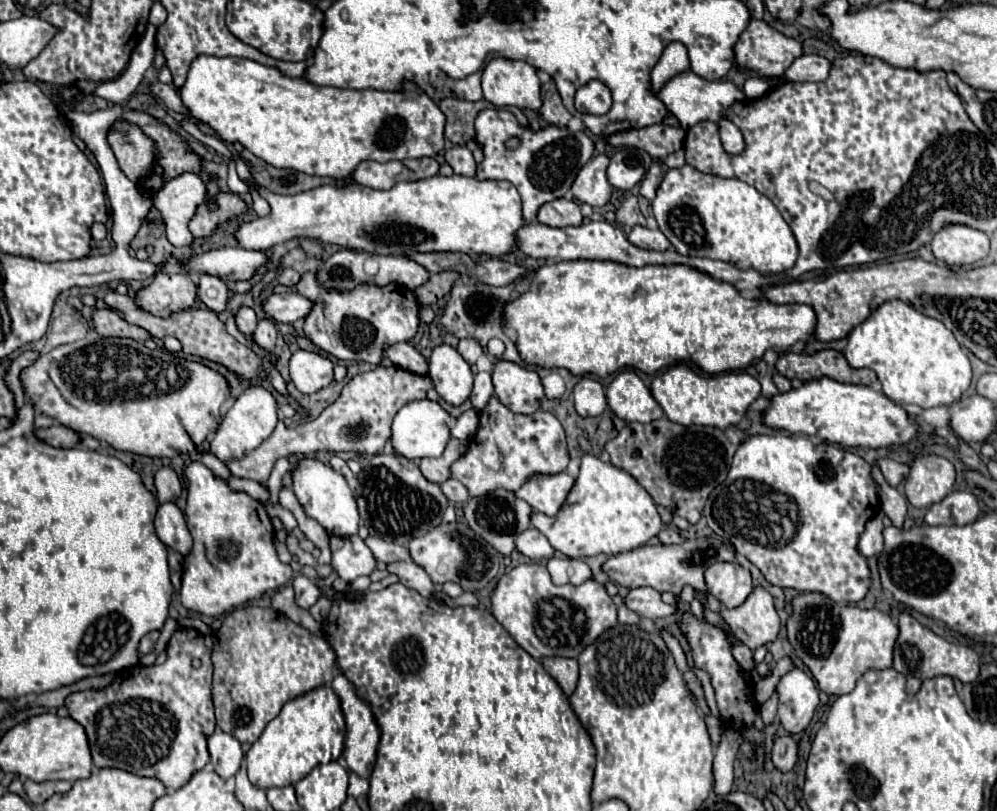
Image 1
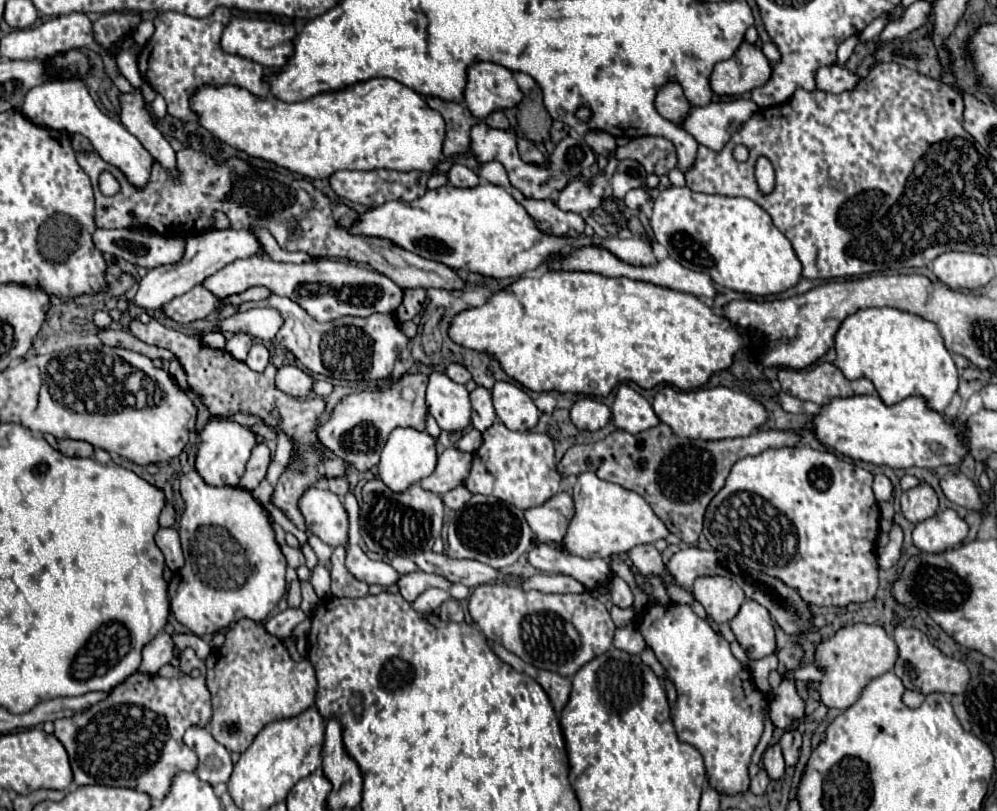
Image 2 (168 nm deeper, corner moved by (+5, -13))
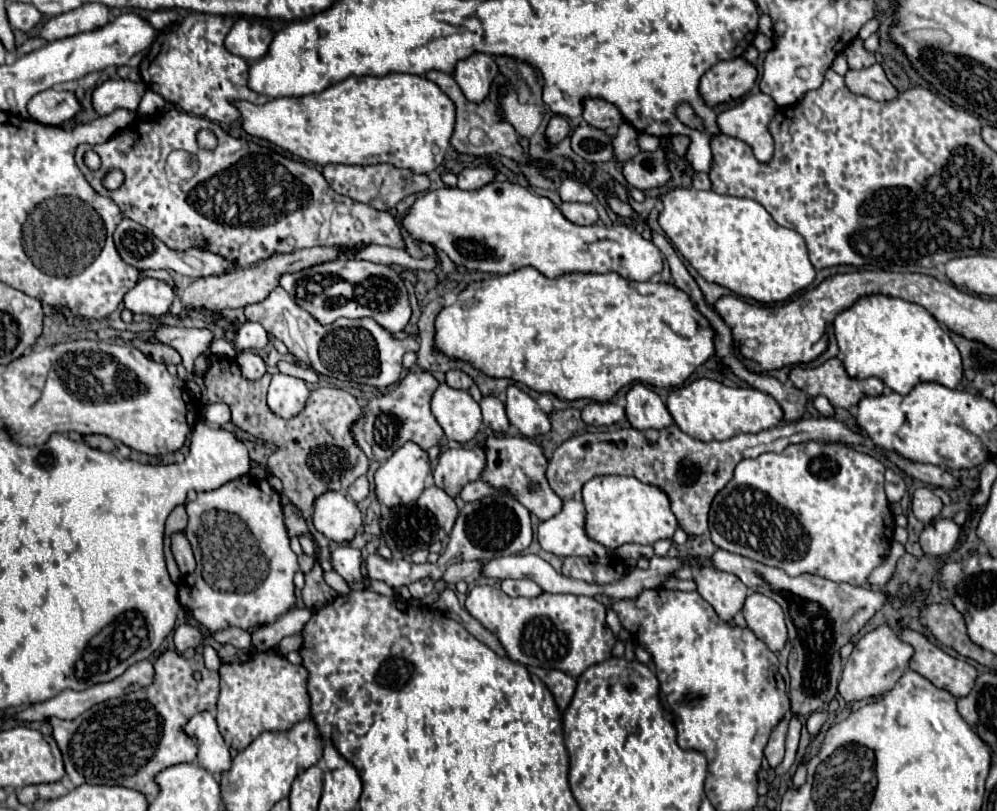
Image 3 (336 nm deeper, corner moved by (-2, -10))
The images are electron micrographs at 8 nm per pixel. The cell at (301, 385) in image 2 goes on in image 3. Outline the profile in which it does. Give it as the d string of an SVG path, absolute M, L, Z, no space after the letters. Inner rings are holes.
M279 372L271 380L267 404L269 404L271 412L275 412L277 416L293 418L305 406L307 396L309 396L309 388L307 388L305 380Z

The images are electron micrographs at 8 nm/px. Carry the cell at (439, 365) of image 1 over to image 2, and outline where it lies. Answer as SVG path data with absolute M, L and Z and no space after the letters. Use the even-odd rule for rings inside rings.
M434 371L430 375L428 391L426 391L428 413L436 419L442 431L454 433L462 431L470 425L470 399L464 385L450 381L444 373Z

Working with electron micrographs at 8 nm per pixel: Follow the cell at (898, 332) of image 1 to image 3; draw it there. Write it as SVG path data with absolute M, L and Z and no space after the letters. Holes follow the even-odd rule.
M865 296L859 298L851 308L843 310L835 318L835 338L839 350L843 354L845 370L851 378L879 378L883 380L893 392L907 396L919 382L937 382L945 388L957 388L963 378L961 354L957 346L951 342L949 332L919 304L889 298L889 296Z

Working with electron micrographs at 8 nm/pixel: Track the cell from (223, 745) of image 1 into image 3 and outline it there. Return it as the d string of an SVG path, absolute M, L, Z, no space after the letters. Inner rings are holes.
M209 712L195 714L183 726L183 732L197 742L197 746L199 746L197 760L205 770L215 772L215 774L223 774L227 770L231 770L229 746L225 744L221 732L217 730L215 718Z

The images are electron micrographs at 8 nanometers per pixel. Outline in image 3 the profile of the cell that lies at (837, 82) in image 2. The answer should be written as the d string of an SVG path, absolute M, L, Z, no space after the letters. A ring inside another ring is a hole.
M879 64L863 70L847 70L845 84L853 94L869 96L873 100L893 100L893 96L897 96L895 86L887 80Z

